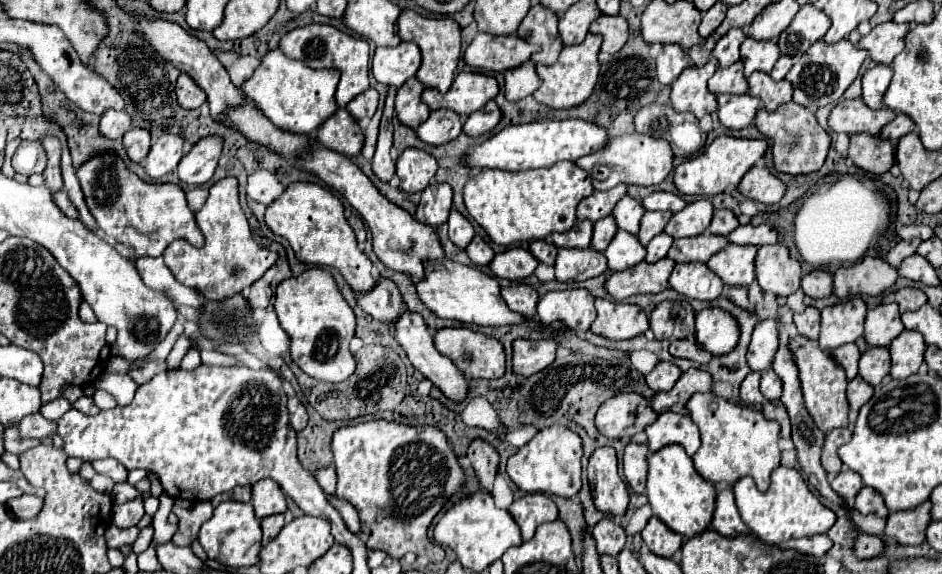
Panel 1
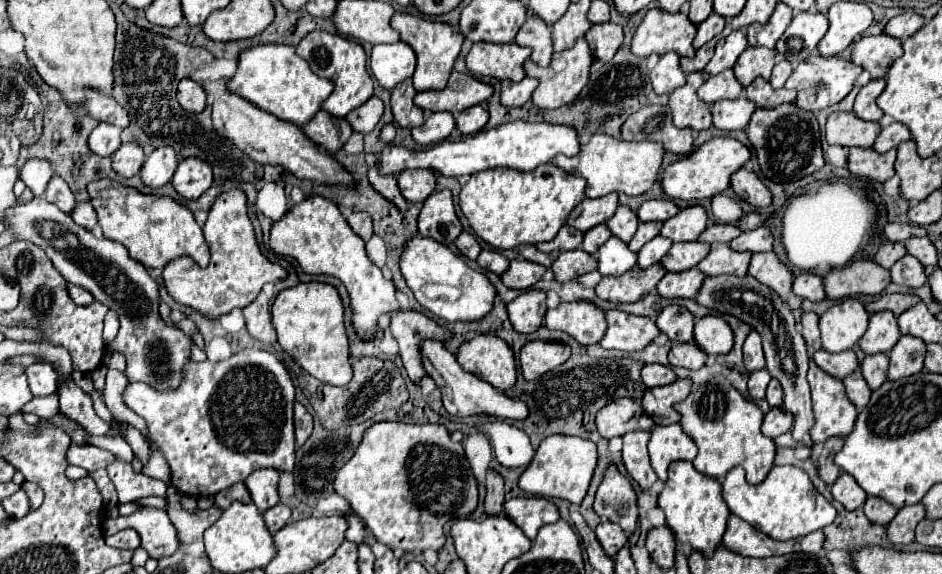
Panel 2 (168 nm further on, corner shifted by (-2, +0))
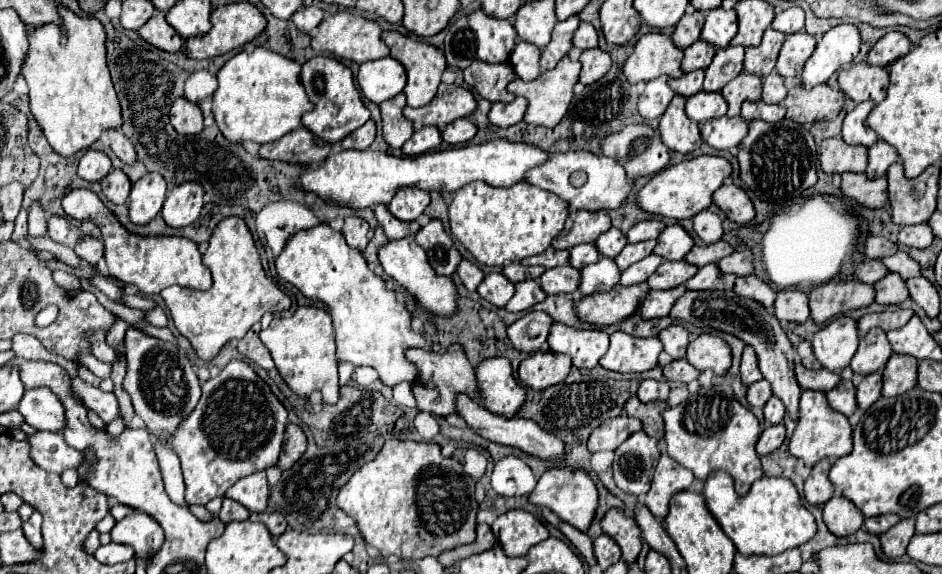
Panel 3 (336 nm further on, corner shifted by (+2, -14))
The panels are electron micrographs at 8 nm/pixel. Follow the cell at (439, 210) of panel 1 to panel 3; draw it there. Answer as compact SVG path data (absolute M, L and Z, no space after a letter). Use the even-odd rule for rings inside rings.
M430 220L426 226L422 226L416 234L416 244L426 250L428 262L438 276L452 276L456 272L462 256L452 238L444 232L440 220Z

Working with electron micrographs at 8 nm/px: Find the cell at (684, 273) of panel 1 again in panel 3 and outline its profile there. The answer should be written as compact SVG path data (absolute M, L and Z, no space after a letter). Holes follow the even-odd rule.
M686 286L670 288L670 290L648 290L644 302L640 304L638 314L642 320L652 320L652 318L662 318L668 316L672 304L686 292Z

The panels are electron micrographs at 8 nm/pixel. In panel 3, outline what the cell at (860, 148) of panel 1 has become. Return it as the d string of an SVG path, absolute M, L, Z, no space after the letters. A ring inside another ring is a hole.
M846 172L842 176L842 186L840 186L842 194L856 200L860 206L864 208L882 208L888 200L888 192L886 192L886 178L876 178L876 180L868 180L866 174L852 174Z

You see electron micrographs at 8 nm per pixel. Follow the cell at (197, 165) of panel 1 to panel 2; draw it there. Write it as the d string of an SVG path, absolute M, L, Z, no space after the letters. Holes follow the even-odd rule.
M186 158L178 164L172 184L184 198L198 198L212 186L212 166L200 158Z

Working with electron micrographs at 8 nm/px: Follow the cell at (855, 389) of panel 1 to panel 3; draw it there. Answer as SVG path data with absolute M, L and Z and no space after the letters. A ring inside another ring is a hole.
M842 380L836 388L832 388L830 392L826 392L828 404L832 410L850 416L858 406L856 406L856 388L850 380Z

